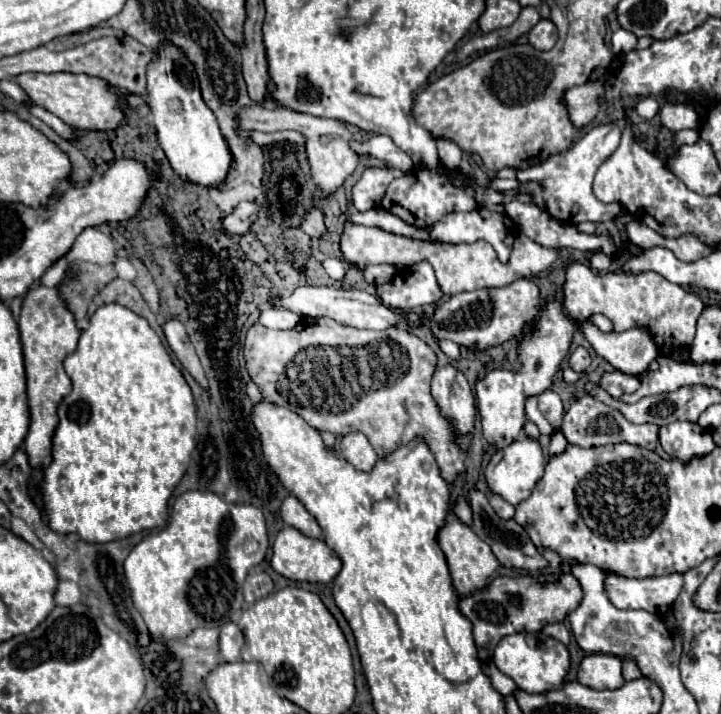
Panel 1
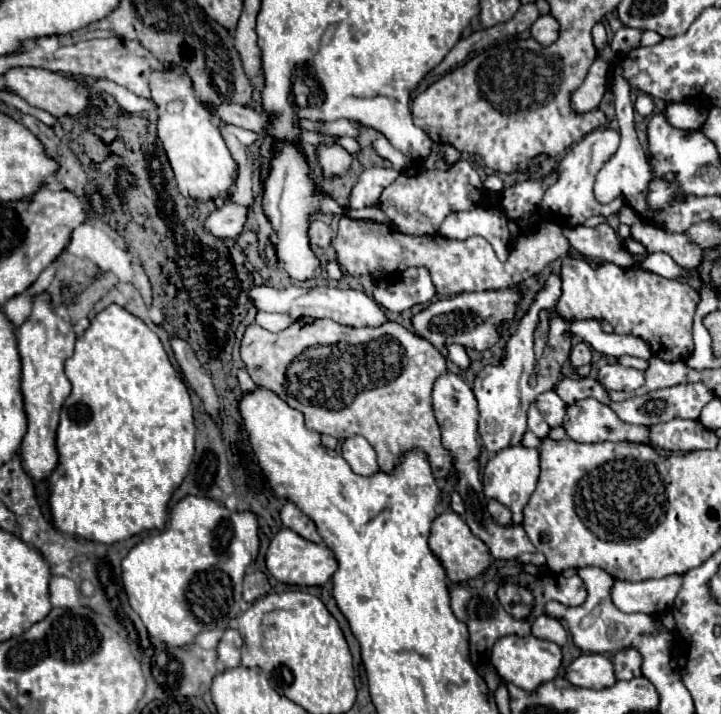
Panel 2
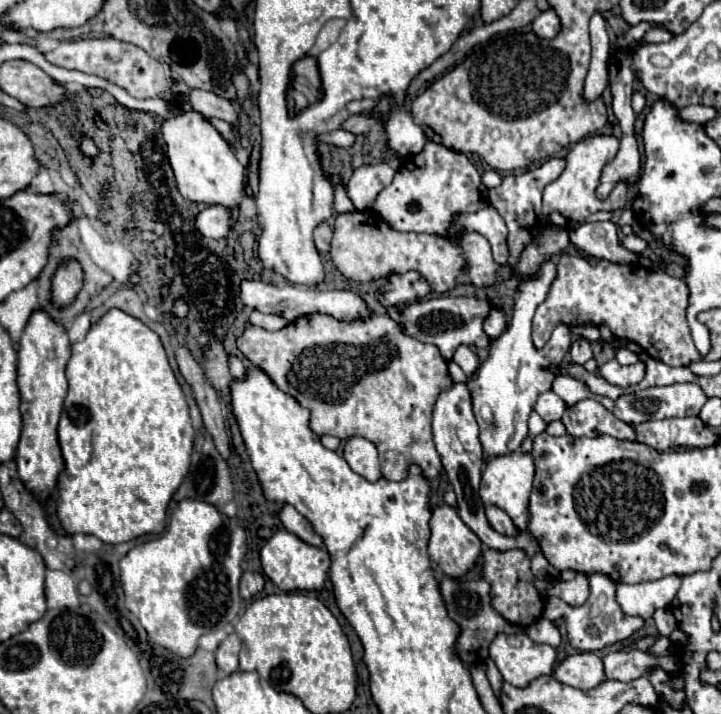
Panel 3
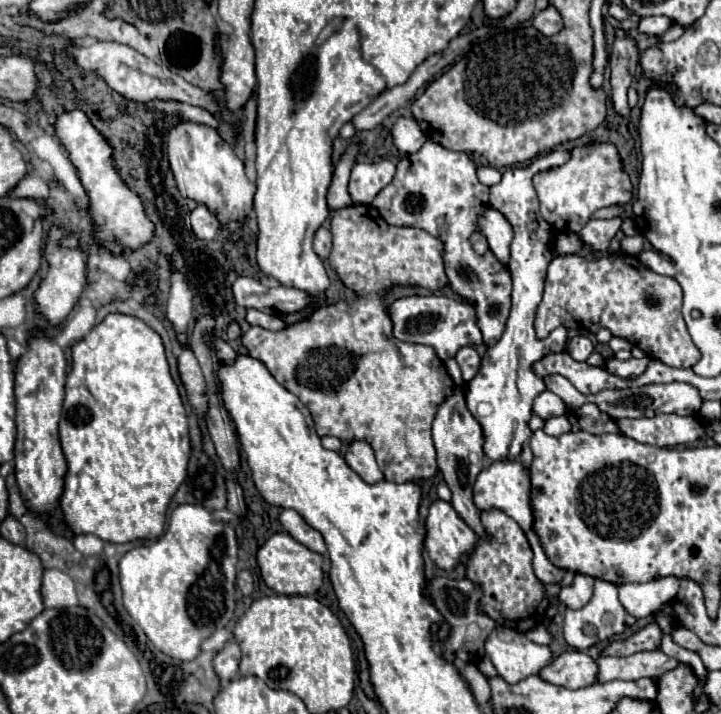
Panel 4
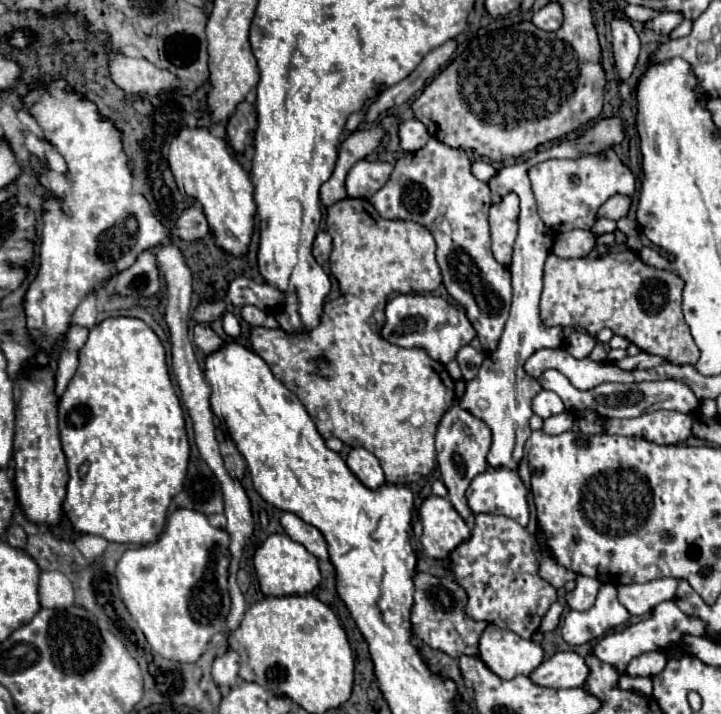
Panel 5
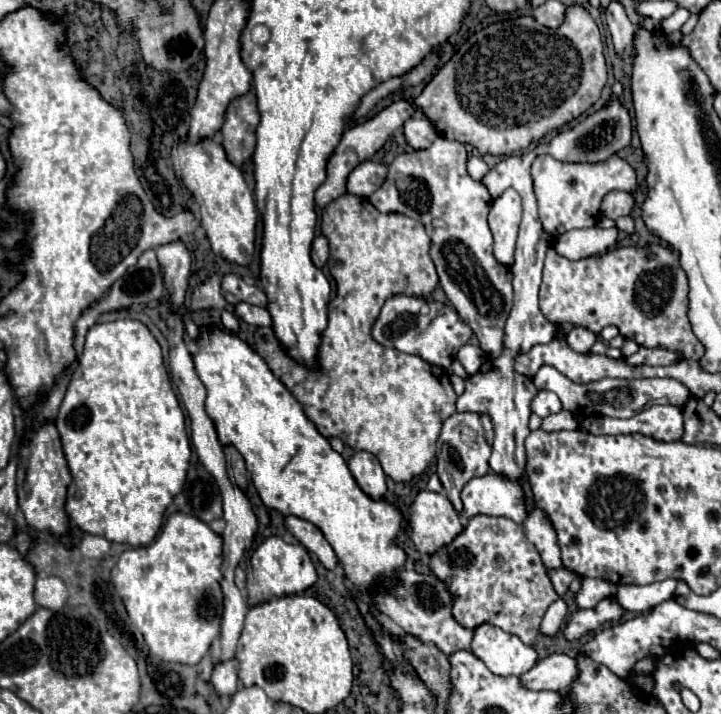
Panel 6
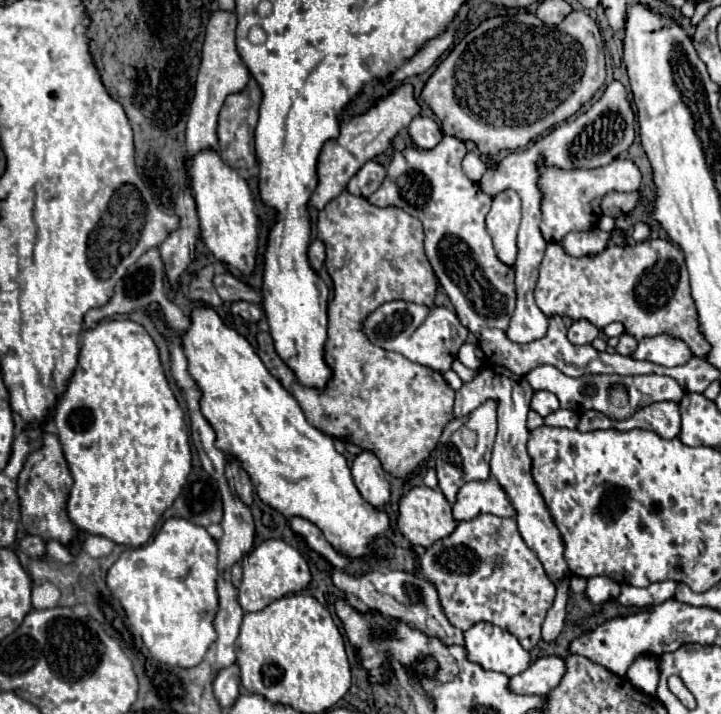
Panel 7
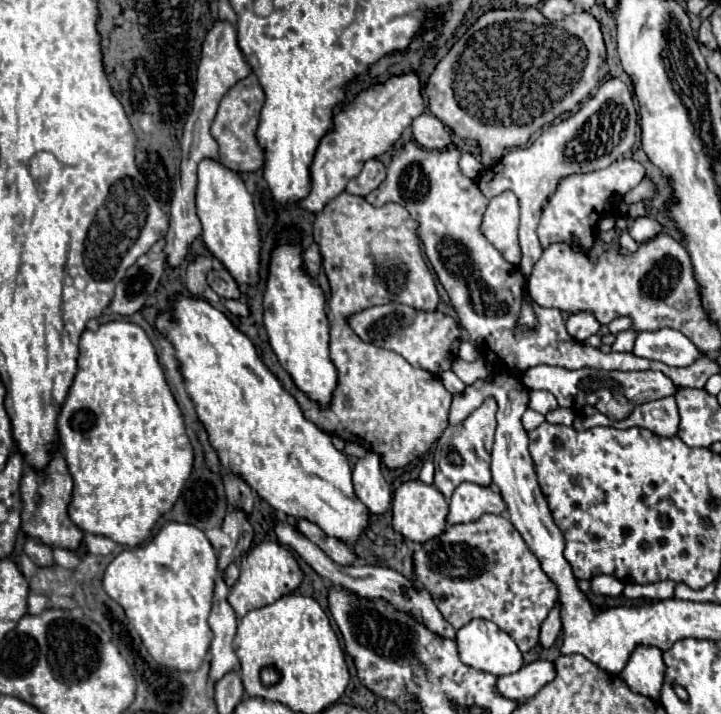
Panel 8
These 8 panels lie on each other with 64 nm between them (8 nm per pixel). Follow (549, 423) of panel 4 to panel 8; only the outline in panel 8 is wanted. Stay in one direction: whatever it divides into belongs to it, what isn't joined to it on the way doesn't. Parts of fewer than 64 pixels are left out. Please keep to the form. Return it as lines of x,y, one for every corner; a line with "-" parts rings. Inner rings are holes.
556,408
556,410
550,410
546,414
546,420
550,424
564,424
564,426
570,426
574,422
574,412
568,410
568,408

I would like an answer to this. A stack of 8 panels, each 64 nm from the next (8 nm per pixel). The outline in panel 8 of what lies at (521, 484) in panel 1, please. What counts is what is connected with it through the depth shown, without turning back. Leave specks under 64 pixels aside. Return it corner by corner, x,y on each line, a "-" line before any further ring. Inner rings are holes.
464,482
460,484
450,502
448,502
448,524
466,524
478,520
482,514
492,512
492,514
502,514
506,510
506,504
500,496
500,492
494,492
490,486
478,486

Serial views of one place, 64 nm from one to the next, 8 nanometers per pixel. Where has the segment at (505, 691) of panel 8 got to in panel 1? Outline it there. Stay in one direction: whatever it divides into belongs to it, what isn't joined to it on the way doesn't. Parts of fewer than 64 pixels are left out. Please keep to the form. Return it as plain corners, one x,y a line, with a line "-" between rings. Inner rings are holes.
590,654
578,664
576,678
582,686
594,690
614,690
624,684
620,660
610,654

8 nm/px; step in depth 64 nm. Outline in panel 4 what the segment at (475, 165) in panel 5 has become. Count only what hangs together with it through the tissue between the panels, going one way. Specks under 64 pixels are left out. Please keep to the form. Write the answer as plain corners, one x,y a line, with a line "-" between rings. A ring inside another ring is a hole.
480,166
476,174
478,174
478,180
482,184
486,184
486,186
498,184
498,180
500,180
500,172
496,168
492,168
492,166

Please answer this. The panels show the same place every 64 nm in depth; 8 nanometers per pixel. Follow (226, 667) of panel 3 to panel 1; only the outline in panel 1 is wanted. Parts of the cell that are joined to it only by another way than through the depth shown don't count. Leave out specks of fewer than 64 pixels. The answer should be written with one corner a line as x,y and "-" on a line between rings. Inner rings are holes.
228,622
220,628
220,656
224,662
238,662
240,660
240,650
244,646
244,636
242,630

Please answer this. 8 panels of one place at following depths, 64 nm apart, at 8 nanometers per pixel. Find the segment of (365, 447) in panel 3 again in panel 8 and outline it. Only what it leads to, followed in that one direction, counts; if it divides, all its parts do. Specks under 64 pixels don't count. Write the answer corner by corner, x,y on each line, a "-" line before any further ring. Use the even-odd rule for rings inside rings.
370,452
366,458
358,460
352,472
354,492
360,502
368,508
370,516
382,516
390,510
392,486
384,480
380,472
380,456

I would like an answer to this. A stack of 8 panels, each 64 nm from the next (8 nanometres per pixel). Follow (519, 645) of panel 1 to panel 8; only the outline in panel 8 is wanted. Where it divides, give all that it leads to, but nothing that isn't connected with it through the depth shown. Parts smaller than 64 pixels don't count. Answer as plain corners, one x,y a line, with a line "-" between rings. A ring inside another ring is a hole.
482,618
470,620
462,628
458,628
454,642
456,642
456,650
458,650
460,660
466,666
472,666
476,670
490,672
494,676
504,676
504,674
512,674
518,668
522,668
522,652
518,650
514,640
506,632
502,632
494,622
488,622

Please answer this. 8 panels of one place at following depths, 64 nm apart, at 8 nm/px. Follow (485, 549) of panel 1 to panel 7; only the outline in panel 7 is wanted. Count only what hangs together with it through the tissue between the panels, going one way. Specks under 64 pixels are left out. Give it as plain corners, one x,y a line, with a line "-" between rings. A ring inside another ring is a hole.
414,486
408,492
404,492
398,500
398,520
396,528
402,532
404,538
408,538
414,546
428,548
436,540
448,536
456,528
456,520
452,518
452,506
442,496
442,492
428,488
428,486

